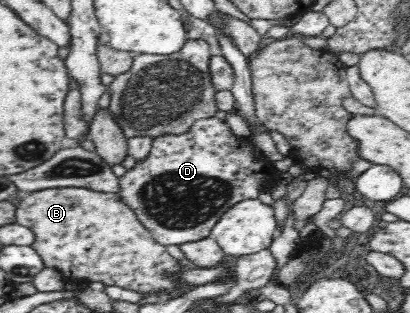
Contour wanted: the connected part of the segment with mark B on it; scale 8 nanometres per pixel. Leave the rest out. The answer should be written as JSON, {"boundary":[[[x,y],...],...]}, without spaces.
{"boundary":[[[57,187],[51,189],[42,189],[41,191],[32,191],[31,193],[20,195],[21,199],[17,199],[19,203],[16,203],[16,222],[19,225],[28,227],[34,234],[34,242],[30,245],[41,257],[44,263],[44,267],[50,267],[59,271],[63,277],[69,282],[93,282],[101,281],[103,285],[117,285],[117,287],[123,287],[123,289],[131,289],[131,291],[137,291],[137,293],[157,293],[157,291],[167,291],[167,293],[185,293],[187,289],[181,285],[181,282],[173,280],[171,276],[173,273],[179,273],[186,263],[175,259],[167,252],[167,246],[157,243],[153,239],[151,232],[139,221],[139,218],[135,215],[135,212],[127,207],[121,200],[120,196],[116,193],[103,193],[99,191],[93,191],[84,187]]]}

